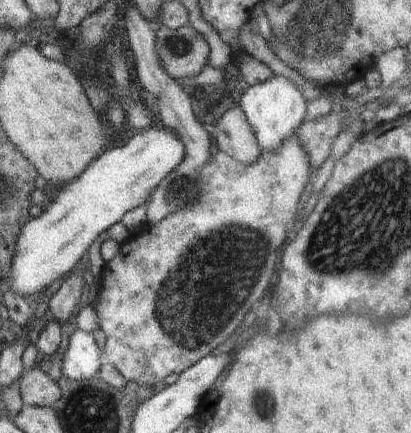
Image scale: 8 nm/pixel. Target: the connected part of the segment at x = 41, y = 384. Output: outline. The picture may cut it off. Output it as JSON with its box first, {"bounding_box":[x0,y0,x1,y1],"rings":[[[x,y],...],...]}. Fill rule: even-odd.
{"bounding_box":[20,366,61,407],"rings":[[[36,366],[24,373],[20,381],[20,396],[24,405],[52,407],[61,391],[48,372]]]}

